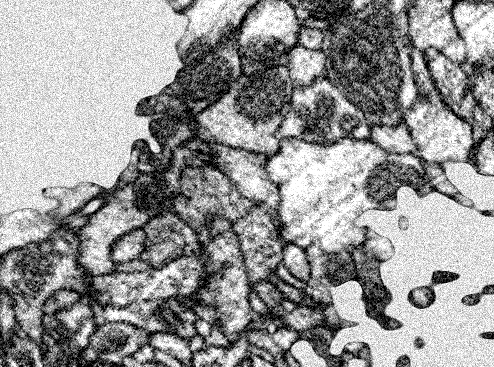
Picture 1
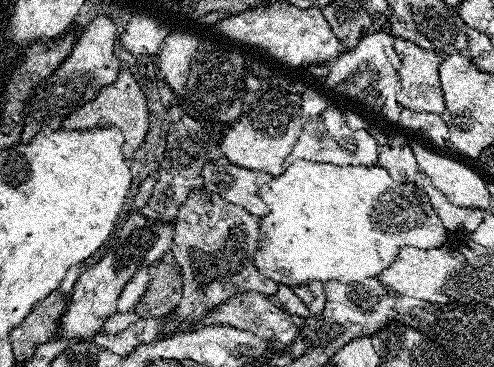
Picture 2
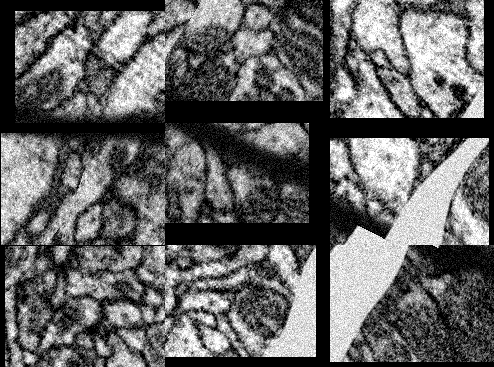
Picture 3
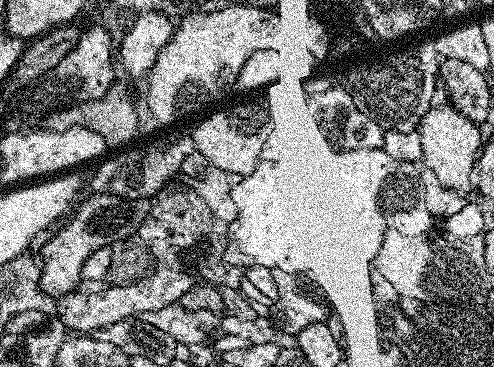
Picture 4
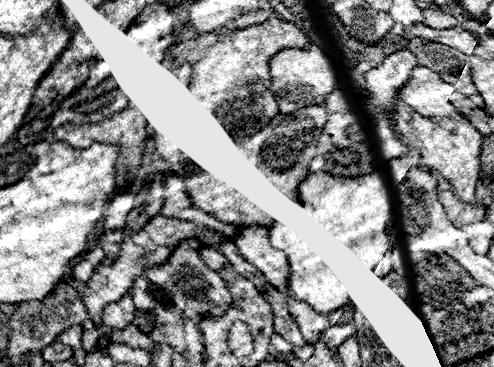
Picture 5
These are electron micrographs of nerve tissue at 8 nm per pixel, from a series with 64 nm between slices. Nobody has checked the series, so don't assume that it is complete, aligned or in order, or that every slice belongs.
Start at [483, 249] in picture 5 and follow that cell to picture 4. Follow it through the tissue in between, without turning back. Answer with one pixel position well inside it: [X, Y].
[471, 222]

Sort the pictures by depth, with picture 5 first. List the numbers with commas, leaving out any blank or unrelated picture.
5, 3, 1, 4, 2

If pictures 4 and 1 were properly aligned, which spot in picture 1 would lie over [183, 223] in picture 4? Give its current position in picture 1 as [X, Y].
[215, 200]

